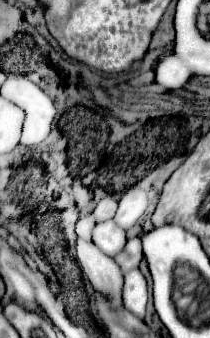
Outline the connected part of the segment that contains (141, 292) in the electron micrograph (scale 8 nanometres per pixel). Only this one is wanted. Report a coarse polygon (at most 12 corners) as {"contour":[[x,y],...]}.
{"contour":[[141,270],[125,274],[123,304],[143,318],[149,300]]}

